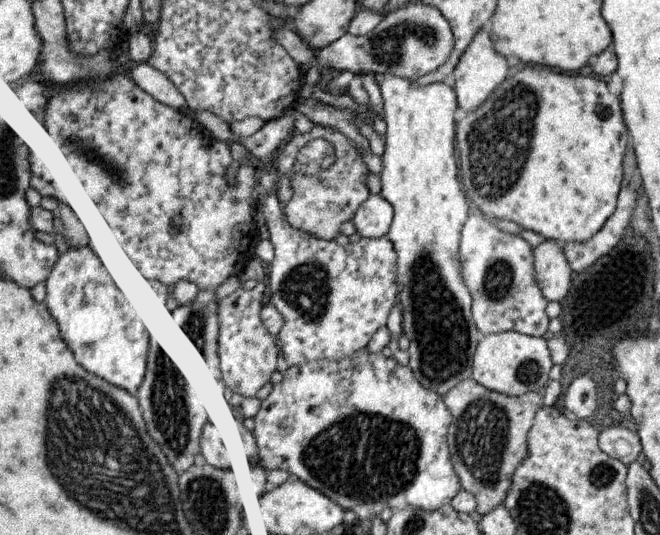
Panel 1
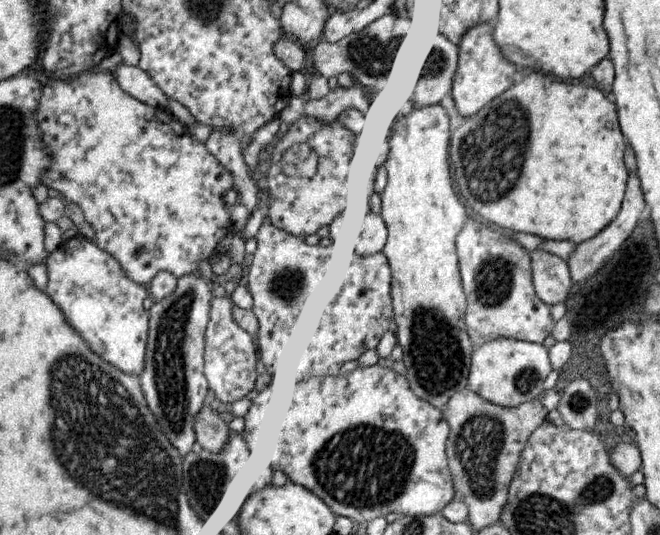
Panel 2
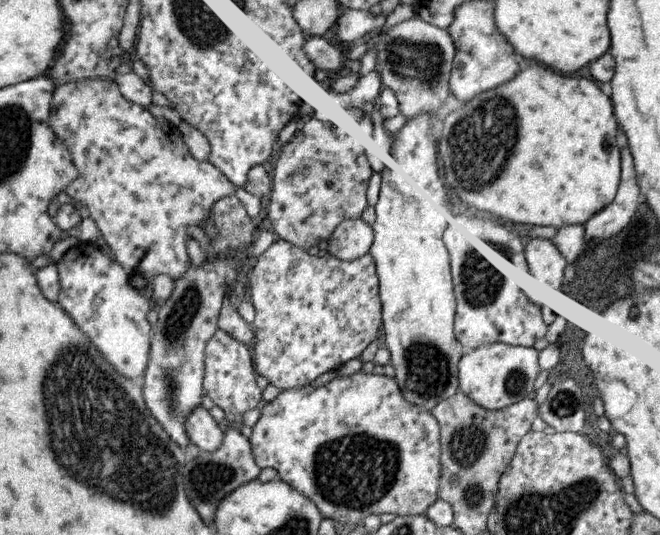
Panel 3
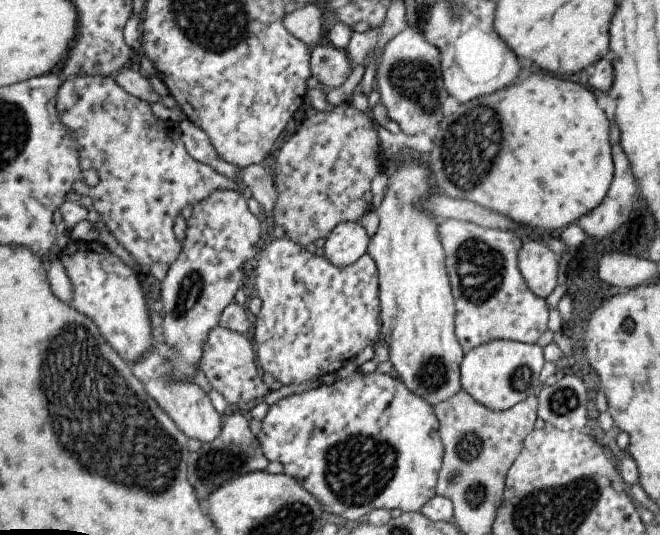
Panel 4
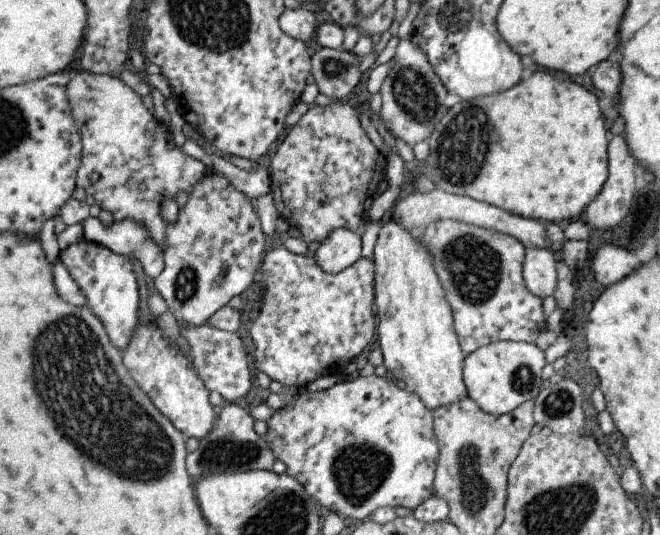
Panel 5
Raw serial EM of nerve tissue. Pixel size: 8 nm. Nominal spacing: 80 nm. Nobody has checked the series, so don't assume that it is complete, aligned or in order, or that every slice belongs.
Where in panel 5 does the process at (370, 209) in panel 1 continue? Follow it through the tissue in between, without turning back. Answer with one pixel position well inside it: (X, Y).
(341, 250)

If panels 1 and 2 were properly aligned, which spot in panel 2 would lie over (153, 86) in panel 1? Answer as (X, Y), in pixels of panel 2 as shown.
(138, 87)

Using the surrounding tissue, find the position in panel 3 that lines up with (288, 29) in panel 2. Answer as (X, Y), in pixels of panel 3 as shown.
(304, 25)

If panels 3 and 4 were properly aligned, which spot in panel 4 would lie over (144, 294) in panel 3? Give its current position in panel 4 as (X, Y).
(149, 288)

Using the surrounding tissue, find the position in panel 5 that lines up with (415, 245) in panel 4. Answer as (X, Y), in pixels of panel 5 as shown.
(415, 245)

